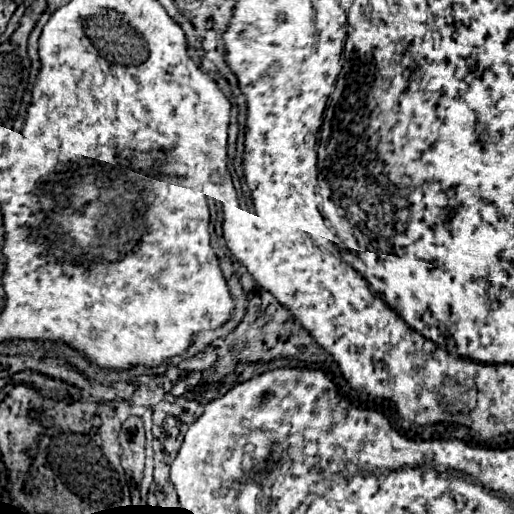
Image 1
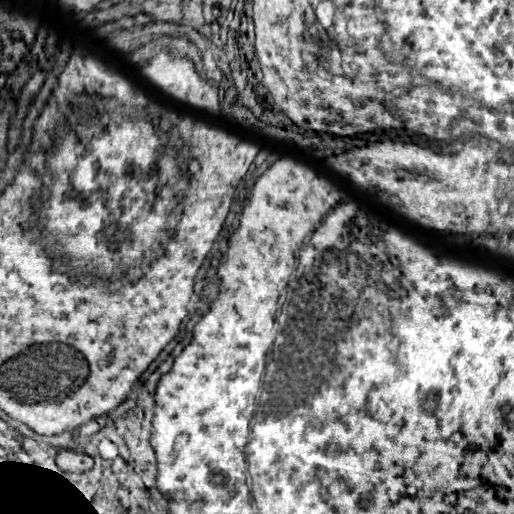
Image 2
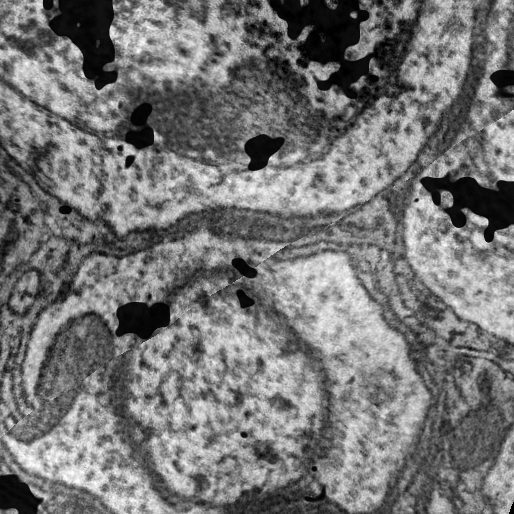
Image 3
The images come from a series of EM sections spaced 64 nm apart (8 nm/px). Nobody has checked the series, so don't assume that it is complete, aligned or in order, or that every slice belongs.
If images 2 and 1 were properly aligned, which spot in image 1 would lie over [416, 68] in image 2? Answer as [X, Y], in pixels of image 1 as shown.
[340, 475]

